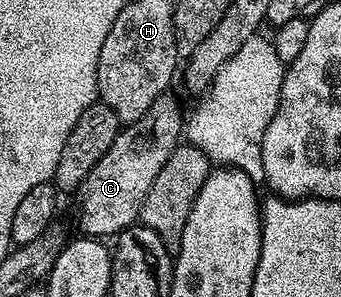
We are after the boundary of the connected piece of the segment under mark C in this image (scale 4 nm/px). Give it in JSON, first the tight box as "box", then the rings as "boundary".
{"box":[75,94,183,238],"boundary":[[[173,94],[155,98],[141,120],[122,127],[107,154],[95,162],[91,174],[87,174],[80,188],[76,189],[75,197],[81,207],[77,224],[85,231],[82,233],[89,238],[113,238],[123,229],[138,223],[141,203],[147,190],[151,190],[151,182],[155,182],[159,170],[163,170],[167,158],[171,158],[182,140],[183,112],[181,116],[181,104]]]}

